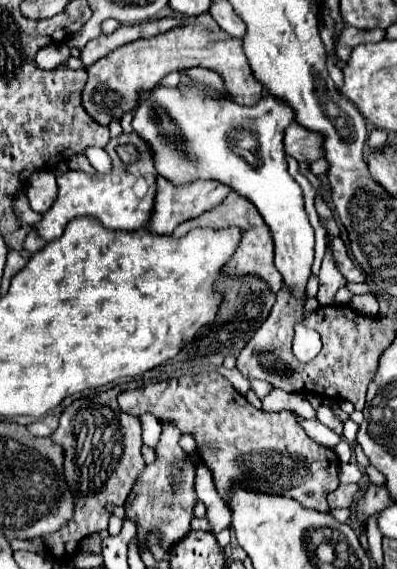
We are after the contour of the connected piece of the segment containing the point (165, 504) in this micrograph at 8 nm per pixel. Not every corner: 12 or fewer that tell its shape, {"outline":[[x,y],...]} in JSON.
{"outline":[[169,423],[157,461],[135,481],[125,513],[137,519],[137,545],[157,533],[163,549],[189,533],[195,467],[181,431]]}

